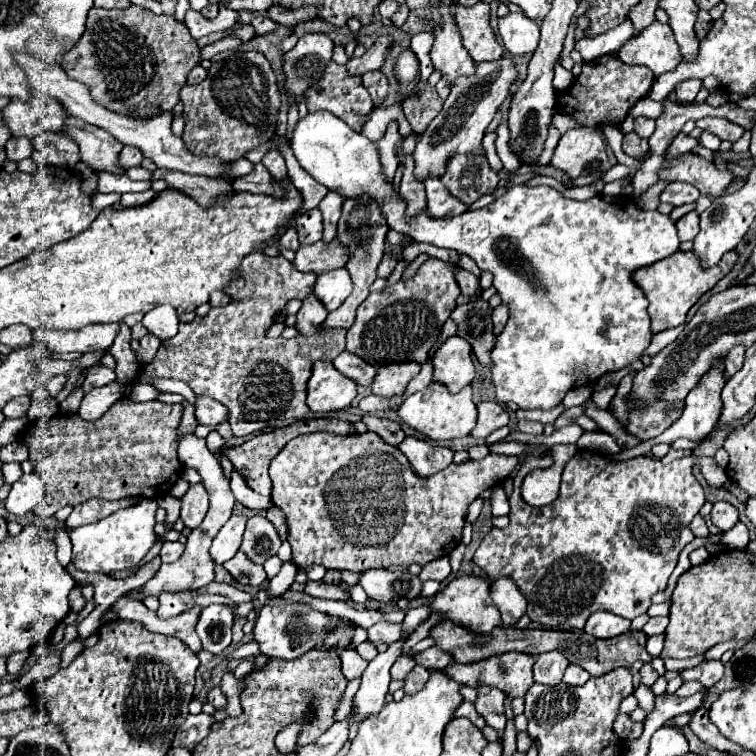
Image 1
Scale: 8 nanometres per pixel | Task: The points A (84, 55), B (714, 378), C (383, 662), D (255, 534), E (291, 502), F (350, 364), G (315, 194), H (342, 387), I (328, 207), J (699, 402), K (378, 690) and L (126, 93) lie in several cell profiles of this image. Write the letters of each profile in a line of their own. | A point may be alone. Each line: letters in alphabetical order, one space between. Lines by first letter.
A L
B J
C K
D
E
F
G
H
I

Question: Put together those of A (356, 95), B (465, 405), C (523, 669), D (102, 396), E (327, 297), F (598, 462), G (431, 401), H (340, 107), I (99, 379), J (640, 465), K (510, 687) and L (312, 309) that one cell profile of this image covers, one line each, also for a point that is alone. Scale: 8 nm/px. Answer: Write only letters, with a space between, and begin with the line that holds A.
A H
B G
C K
D
E
F J
I
L

